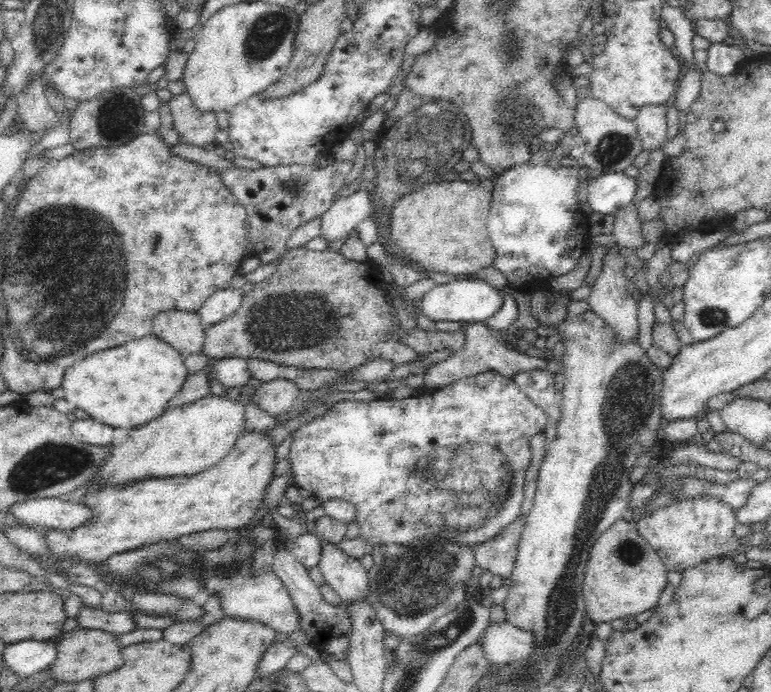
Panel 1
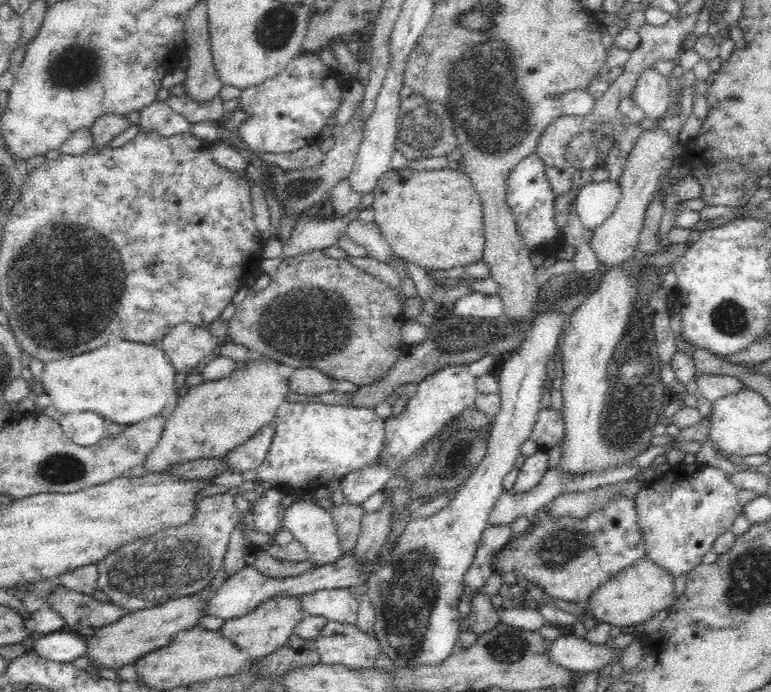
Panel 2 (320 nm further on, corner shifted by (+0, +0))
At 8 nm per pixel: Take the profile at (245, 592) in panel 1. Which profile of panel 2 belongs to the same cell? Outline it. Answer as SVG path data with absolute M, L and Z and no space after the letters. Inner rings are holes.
M328 588L303 595L303 612L325 616L328 621L355 624L360 597L349 588Z

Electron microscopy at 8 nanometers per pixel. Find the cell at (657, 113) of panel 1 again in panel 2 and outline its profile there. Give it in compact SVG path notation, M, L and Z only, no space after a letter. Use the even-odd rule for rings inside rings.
M649 67L638 78L630 98L633 105L644 110L647 118L657 121L668 110L669 95L668 80L658 70Z

